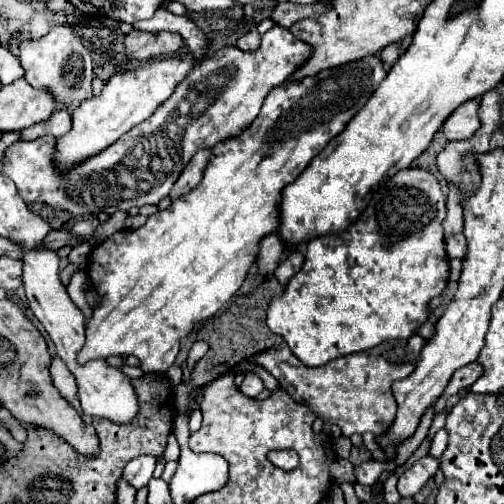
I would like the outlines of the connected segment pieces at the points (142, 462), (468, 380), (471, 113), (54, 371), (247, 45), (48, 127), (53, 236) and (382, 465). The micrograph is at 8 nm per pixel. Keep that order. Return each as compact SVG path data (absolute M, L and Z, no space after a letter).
M142 455L142 457L136 457L132 459L126 467L124 467L124 479L134 485L136 489L140 487L146 487L148 481L152 479L152 473L154 473L154 467L156 467L156 457L152 455Z
M472 361L470 365L458 369L452 375L452 379L450 379L450 383L448 383L444 394L435 403L435 415L446 408L446 399L448 397L456 395L460 389L468 389L480 375L482 375L482 365L478 361Z
M466 101L462 103L448 119L446 129L442 127L448 141L466 141L472 139L474 133L480 129L480 117L478 117L480 103L478 101Z
M56 356L56 358L52 360L50 374L55 387L58 389L62 397L67 399L80 415L83 416L84 413L79 407L79 399L76 397L78 394L78 388L75 378L59 356Z
M250 27L250 31L236 41L236 47L238 49L258 49L258 43L260 43L260 33L254 27Z
M58 109L50 115L50 119L46 119L44 123L36 123L28 129L24 129L20 133L22 141L34 141L38 137L44 135L52 135L52 137L62 137L66 131L70 129L70 113L66 109Z
M54 229L54 231L44 239L44 245L46 245L48 249L52 249L52 251L58 251L58 249L64 247L64 245L74 245L70 239L72 239L72 237L70 237L70 233L68 233L66 229Z
M370 460L355 466L356 482L365 486L372 486L384 471L394 471L396 461L379 462Z

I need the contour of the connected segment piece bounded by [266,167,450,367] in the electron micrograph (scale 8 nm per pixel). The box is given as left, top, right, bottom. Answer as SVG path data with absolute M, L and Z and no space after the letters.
M418 167L398 171L372 195L358 223L342 235L318 237L306 245L302 269L290 279L284 293L270 303L266 319L270 331L278 333L306 367L322 367L332 359L372 349L382 341L416 335L430 317L430 299L440 295L448 283L450 267L442 233L444 215L444 195L432 173Z

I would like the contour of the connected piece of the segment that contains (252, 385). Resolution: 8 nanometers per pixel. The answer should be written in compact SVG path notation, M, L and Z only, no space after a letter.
M246 373L246 377L244 377L244 381L242 381L242 385L240 385L240 391L246 395L246 397L258 397L262 391L264 391L264 383L262 383L262 379L258 377L258 375L254 375L254 373Z

